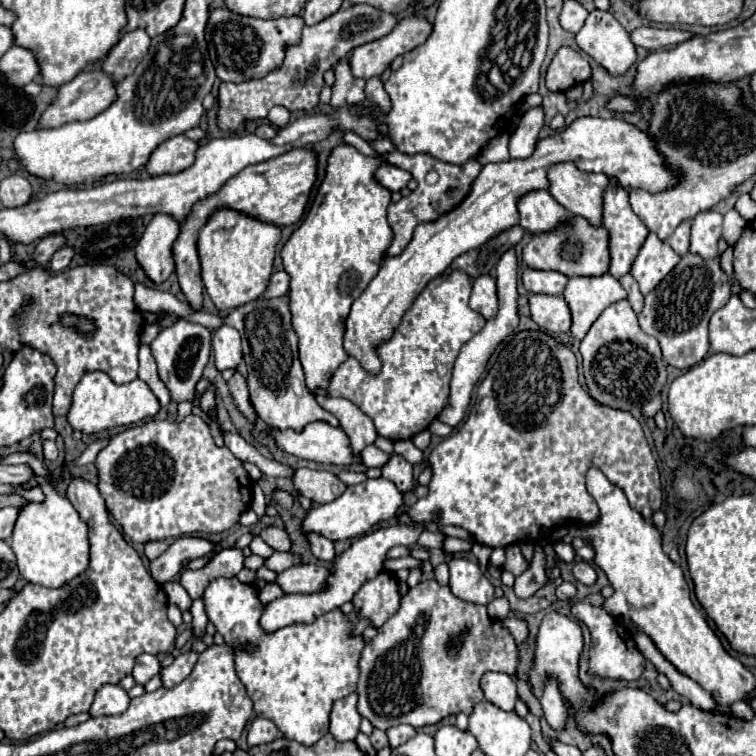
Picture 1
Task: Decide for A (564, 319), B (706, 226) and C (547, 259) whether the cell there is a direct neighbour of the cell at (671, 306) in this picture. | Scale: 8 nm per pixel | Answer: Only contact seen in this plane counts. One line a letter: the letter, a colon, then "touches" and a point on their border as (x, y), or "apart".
A: apart
B: touches (703, 256)
C: apart

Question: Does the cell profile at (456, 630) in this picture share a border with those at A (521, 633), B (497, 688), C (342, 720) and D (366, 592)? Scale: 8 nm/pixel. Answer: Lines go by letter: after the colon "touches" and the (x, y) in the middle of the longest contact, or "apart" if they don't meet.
A: touches (509, 631)
B: touches (488, 672)
C: touches (356, 705)
D: touches (391, 615)

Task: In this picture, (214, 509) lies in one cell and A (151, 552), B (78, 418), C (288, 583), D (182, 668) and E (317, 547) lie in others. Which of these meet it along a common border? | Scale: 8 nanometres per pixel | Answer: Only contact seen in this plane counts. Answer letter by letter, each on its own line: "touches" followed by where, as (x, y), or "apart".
A: touches (158, 539)
B: touches (136, 424)
C: apart
D: apart
E: apart

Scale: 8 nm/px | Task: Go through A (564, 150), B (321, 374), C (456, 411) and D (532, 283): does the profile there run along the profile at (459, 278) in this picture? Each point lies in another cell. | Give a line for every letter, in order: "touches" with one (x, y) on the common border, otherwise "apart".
A: touches (391, 333)
B: touches (359, 410)
C: touches (453, 367)
D: apart

